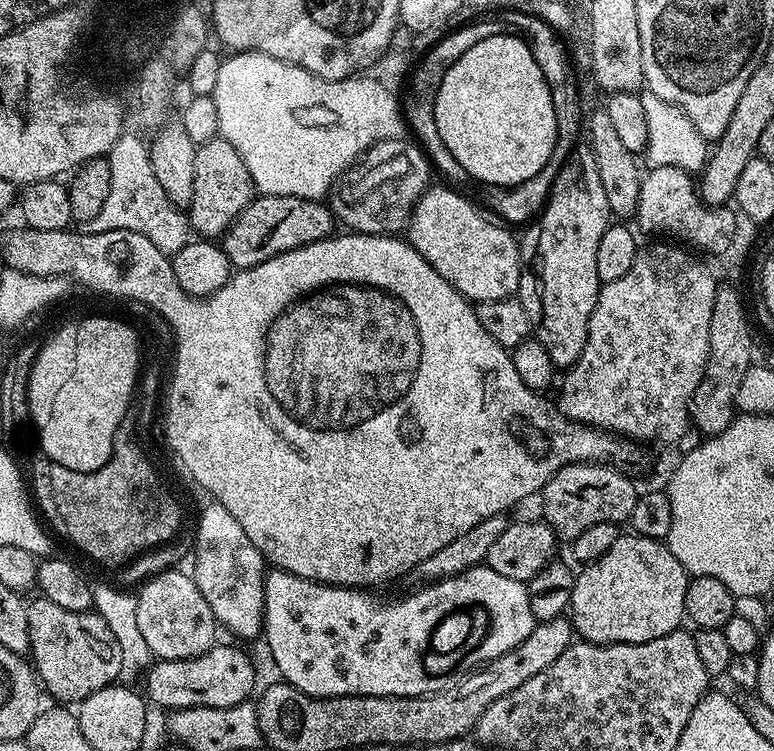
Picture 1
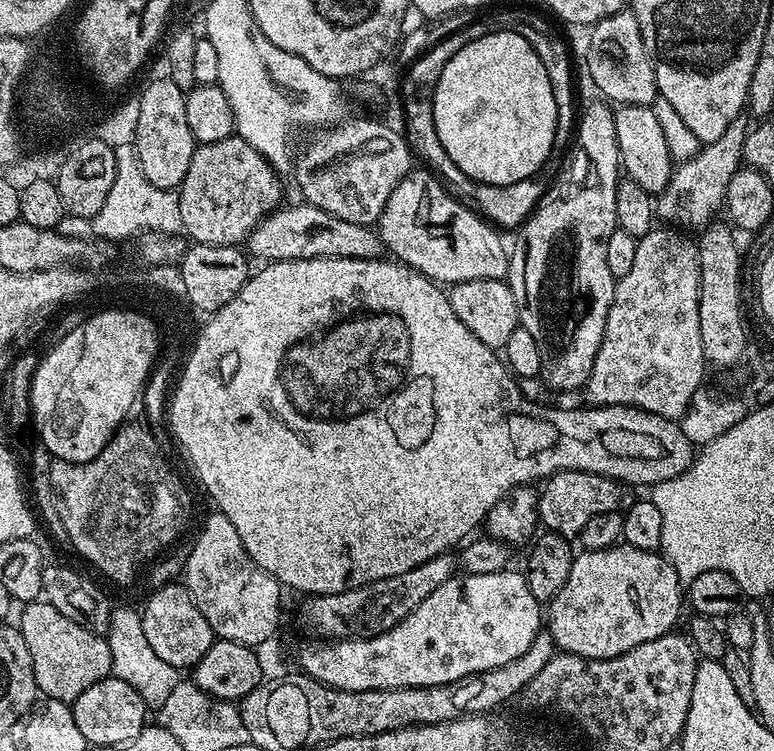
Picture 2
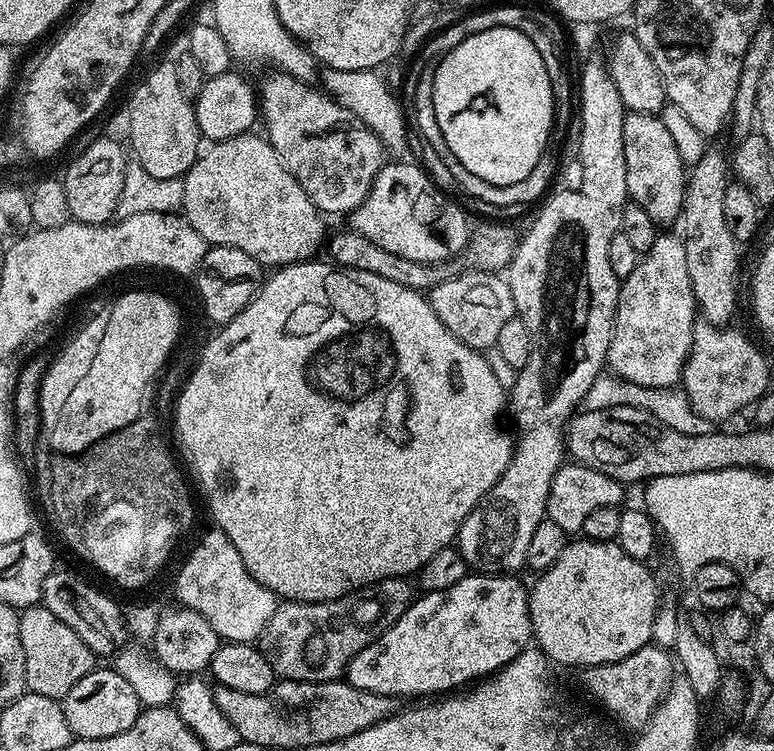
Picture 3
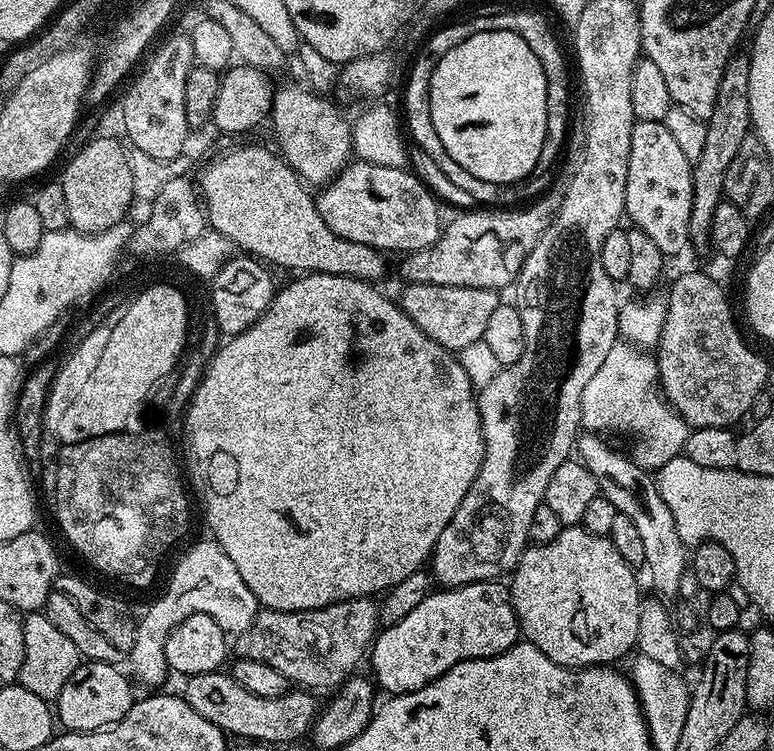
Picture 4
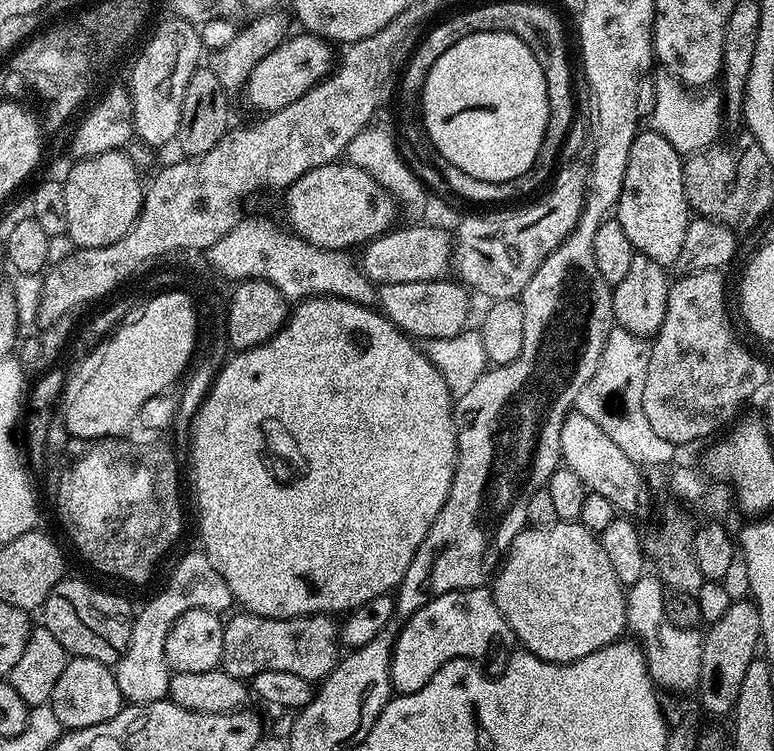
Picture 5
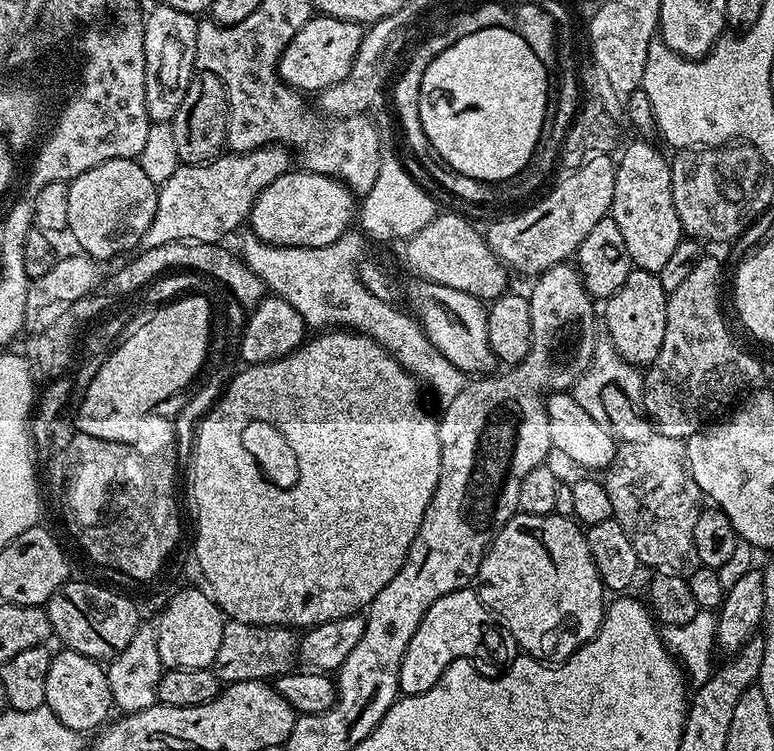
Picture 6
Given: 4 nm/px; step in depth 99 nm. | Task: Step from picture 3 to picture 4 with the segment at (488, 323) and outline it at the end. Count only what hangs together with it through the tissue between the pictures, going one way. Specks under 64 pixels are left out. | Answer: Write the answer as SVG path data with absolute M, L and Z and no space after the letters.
M408 284L405 292L398 296L400 309L438 346L459 354L470 342L483 340L486 325L502 300L493 289L470 286L438 286L437 284Z

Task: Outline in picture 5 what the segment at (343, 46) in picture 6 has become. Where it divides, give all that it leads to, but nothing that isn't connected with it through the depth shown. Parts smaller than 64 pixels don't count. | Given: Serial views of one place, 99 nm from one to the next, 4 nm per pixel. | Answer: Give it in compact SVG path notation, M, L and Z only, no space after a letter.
M311 34L289 35L284 43L279 44L250 74L246 85L248 100L256 108L261 108L261 113L277 112L280 108L290 106L302 94L306 94L318 81L331 73L334 67L332 60L333 45L320 36Z

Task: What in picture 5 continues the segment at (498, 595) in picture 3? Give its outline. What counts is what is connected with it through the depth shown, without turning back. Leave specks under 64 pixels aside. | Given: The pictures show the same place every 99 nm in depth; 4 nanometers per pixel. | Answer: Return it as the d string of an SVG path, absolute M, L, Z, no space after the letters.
M487 587L467 588L434 596L426 606L403 621L404 629L394 636L392 650L392 687L401 696L422 690L451 660L477 658L505 631L502 614Z

